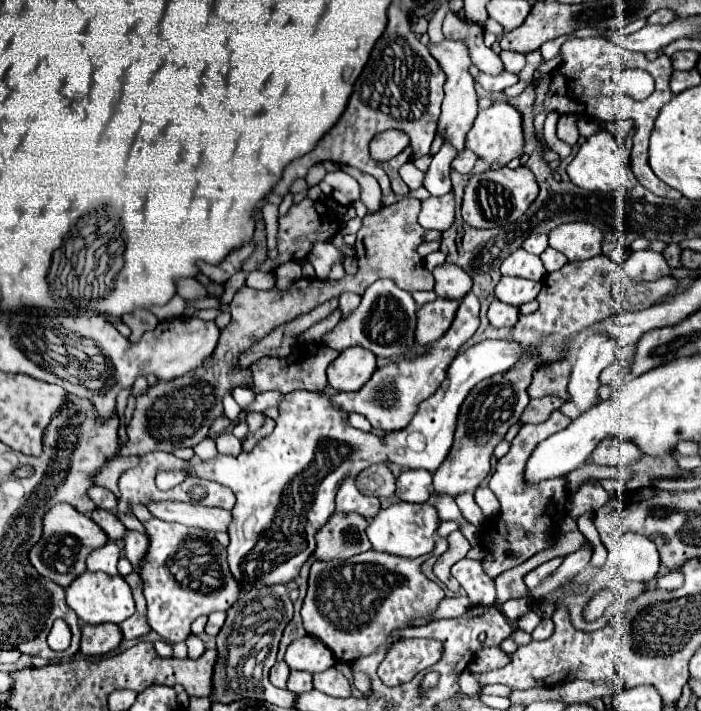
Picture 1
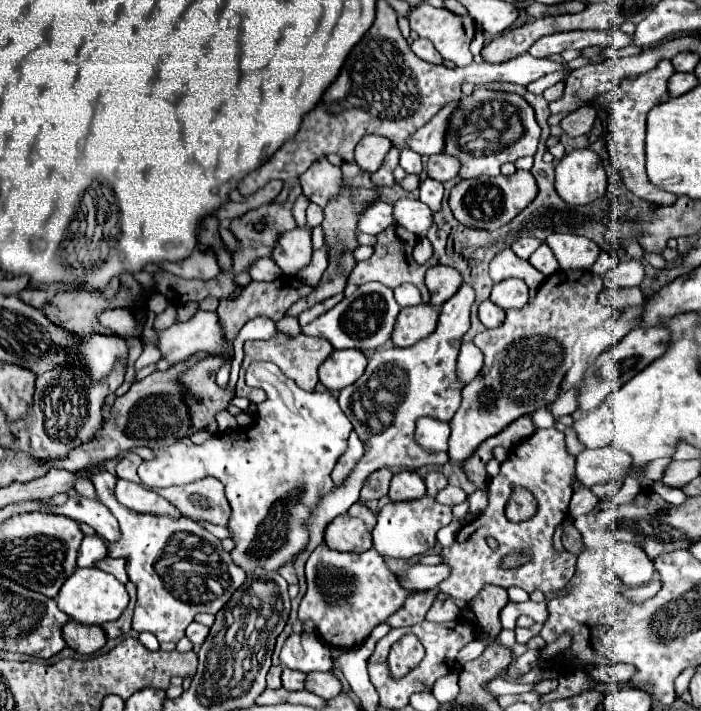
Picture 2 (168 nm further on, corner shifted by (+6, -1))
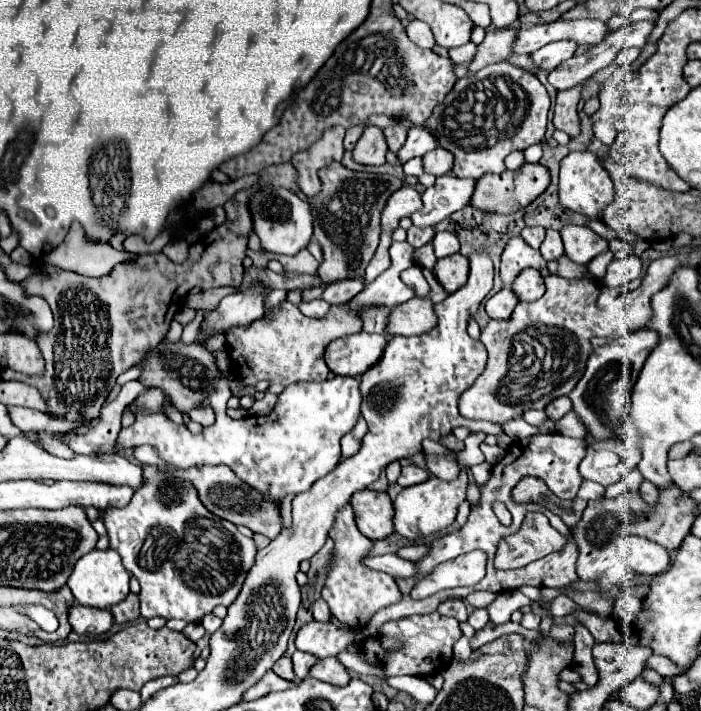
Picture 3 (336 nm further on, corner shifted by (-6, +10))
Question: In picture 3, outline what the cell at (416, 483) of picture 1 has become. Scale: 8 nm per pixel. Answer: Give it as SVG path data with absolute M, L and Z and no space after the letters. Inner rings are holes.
M406 464L406 466L402 466L402 474L398 478L398 484L402 488L406 488L406 486L414 486L414 484L426 482L428 478L430 478L430 474L428 474L426 468L420 468L420 466L414 466L414 464Z

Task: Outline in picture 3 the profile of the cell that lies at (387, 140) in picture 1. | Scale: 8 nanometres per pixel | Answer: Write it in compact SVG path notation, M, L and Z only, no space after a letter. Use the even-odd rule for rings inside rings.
M368 126L360 140L356 142L356 148L352 150L352 158L358 164L366 164L366 166L382 166L386 162L386 140L382 136L382 130L376 126Z

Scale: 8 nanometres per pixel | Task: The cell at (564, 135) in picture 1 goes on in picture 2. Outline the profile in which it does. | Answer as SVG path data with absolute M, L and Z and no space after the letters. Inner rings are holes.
M592 105L578 107L576 111L568 113L568 115L560 121L560 129L562 129L562 133L566 133L568 137L584 135L584 133L588 133L588 131L592 129L594 117L596 117L596 109L594 109Z

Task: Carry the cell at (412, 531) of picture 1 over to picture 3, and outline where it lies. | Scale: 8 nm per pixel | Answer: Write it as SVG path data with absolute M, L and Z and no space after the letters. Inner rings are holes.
M460 466L460 476L456 480L450 480L450 482L440 480L440 478L430 478L430 480L418 484L418 486L404 488L398 494L398 498L394 500L396 532L402 534L408 540L416 540L420 536L430 536L430 534L436 534L442 528L450 526L456 520L458 506L466 498L466 484L468 484L466 470L468 470L466 466Z

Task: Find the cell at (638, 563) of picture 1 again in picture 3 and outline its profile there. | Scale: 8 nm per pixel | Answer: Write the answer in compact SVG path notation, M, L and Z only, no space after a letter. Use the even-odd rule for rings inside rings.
M626 536L616 542L620 556L636 574L650 574L656 576L668 570L670 558L668 550L660 544L640 538L640 536Z

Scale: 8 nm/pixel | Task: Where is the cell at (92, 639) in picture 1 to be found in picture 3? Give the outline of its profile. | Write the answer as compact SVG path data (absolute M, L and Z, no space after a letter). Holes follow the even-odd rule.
M72 604L68 610L68 620L72 624L72 630L82 636L98 636L110 630L114 624L112 614L102 608L88 608L80 604Z

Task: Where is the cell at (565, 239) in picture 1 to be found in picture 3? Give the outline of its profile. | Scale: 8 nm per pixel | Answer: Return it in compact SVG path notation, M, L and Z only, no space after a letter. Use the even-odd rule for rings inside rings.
M564 226L560 230L564 254L576 264L588 264L594 256L608 250L608 242L586 226Z

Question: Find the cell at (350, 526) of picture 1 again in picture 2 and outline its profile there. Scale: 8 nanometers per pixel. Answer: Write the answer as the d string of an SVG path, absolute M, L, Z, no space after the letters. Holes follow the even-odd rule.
M354 503L344 515L332 519L324 531L324 543L336 551L352 551L352 553L362 553L372 547L372 529L376 525L376 515L362 503Z

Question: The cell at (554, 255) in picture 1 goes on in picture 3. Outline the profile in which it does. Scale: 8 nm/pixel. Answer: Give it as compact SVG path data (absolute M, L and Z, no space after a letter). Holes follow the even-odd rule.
M546 230L546 238L540 246L540 254L544 256L544 260L554 260L564 254L564 246L558 230Z

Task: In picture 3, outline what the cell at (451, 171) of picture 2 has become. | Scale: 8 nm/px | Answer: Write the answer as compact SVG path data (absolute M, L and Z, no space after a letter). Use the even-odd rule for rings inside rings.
M434 148L432 152L422 156L422 164L424 164L424 172L434 174L434 176L442 176L452 170L454 156L450 152L446 152L444 148Z

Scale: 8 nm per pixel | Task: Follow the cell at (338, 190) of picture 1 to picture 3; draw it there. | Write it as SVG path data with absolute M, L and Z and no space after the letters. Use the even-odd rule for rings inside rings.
M344 126L328 128L320 136L320 142L312 144L304 152L296 152L296 156L292 158L292 166L298 172L298 188L306 196L316 196L320 192L320 188L322 188L320 178L318 178L318 170L332 164L332 162L342 160L344 132L346 132Z

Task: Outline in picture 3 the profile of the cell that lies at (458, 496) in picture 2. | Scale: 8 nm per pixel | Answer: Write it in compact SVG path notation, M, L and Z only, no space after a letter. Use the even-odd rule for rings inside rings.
M422 450L422 456L426 458L426 466L434 476L442 480L458 478L458 464L452 454L428 454Z

